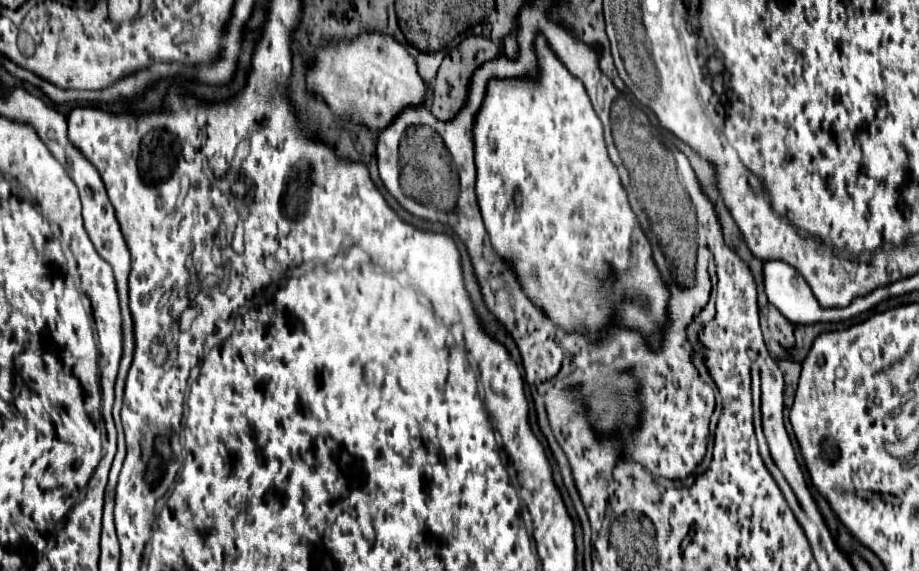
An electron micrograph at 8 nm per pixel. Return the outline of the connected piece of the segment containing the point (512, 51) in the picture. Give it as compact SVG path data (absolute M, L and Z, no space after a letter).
M512 34L504 36L504 40L502 40L502 48L504 48L506 58L510 58L510 60L518 60L518 42L516 42L516 36L512 36Z

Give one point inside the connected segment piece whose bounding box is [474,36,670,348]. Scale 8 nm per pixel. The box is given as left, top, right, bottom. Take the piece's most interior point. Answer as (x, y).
(552, 202)

